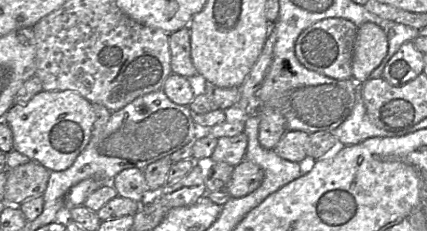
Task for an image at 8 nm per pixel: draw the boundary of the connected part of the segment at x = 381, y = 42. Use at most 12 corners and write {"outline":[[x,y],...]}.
{"outline":[[372,22],[359,26],[352,79],[362,85],[380,65],[388,39]]}

